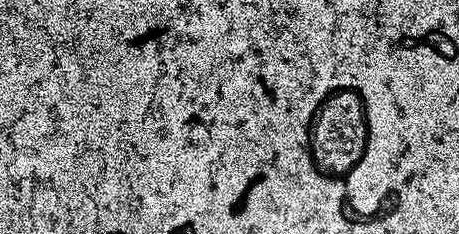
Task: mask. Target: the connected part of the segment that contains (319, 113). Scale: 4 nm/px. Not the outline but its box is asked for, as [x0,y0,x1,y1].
[307,84,371,181]

